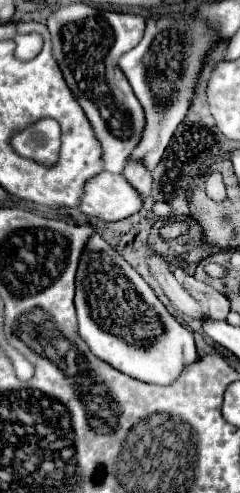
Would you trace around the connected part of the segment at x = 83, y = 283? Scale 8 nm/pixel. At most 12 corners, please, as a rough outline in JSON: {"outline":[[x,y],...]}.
{"outline":[[98,234],[76,272],[92,354],[150,384],[198,358],[192,334]]}

